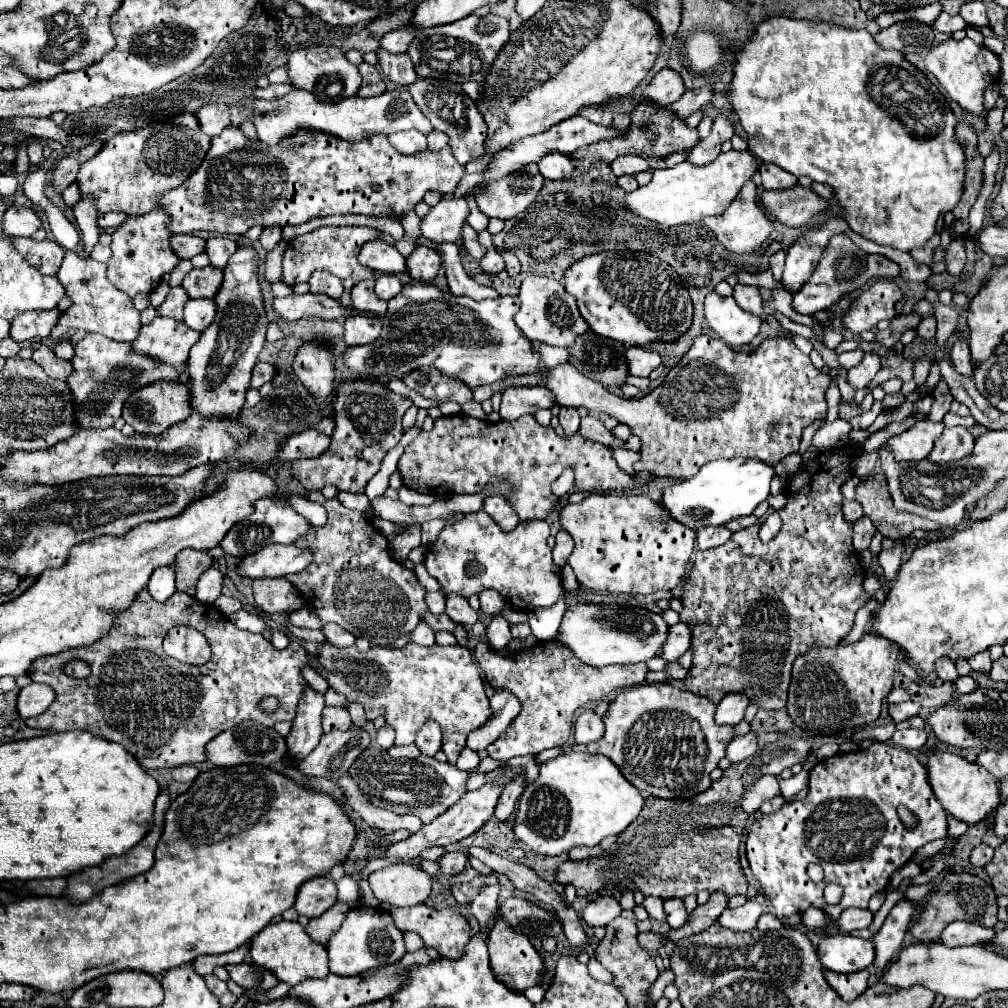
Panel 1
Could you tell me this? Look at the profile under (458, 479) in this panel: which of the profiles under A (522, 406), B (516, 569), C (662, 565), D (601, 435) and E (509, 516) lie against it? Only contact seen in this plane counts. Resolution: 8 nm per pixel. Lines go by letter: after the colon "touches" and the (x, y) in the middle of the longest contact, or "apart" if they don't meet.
A: touches (516, 419)
B: touches (533, 520)
C: touches (611, 492)
D: touches (591, 440)
E: touches (515, 509)

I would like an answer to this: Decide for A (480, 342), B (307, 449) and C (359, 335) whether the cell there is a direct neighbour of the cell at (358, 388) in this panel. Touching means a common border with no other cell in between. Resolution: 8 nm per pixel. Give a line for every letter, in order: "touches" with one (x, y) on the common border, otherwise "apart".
A: touches (371, 381)
B: touches (317, 456)
C: apart

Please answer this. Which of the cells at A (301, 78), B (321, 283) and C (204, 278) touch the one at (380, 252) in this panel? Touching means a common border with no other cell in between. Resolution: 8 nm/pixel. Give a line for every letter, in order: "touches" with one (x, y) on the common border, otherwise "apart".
A: apart
B: apart
C: apart

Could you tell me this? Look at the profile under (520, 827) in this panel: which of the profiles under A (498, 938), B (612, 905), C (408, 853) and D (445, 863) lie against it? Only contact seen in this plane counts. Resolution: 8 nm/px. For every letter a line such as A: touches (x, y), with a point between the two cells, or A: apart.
A: apart
B: apart
C: apart
D: apart

